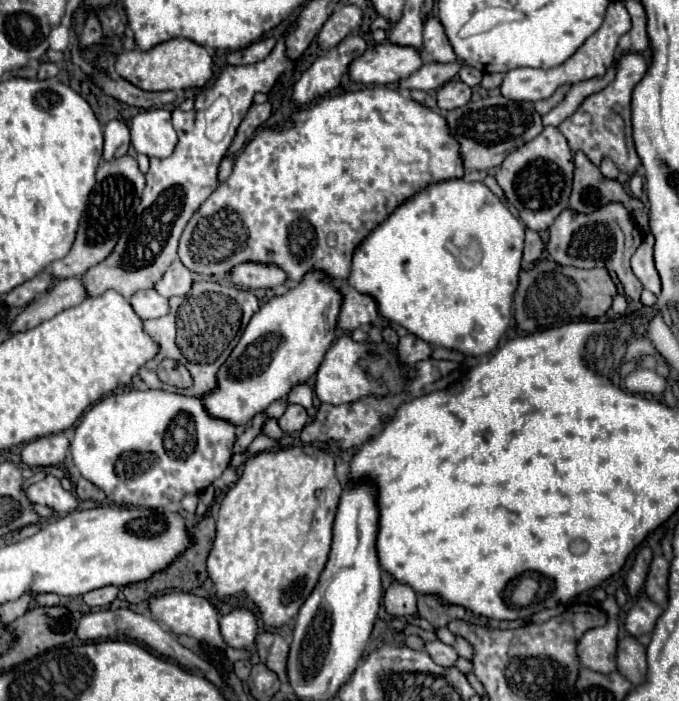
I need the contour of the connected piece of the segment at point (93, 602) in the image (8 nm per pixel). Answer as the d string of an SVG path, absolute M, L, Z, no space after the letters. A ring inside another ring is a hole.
M104 586L104 588L98 588L98 590L86 592L84 594L84 602L90 608L102 608L102 606L108 606L116 598L116 594L118 594L116 586Z

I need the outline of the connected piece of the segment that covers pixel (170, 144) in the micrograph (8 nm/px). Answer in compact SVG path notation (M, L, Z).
M154 108L136 114L130 124L130 136L138 154L154 158L170 156L178 142L170 110L166 108Z

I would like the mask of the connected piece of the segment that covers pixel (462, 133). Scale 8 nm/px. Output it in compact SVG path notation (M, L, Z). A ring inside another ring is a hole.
M486 96L478 102L454 108L446 114L446 122L452 138L460 144L460 158L466 170L498 168L510 152L536 138L544 128L540 114L534 112L530 102L512 102L504 96Z

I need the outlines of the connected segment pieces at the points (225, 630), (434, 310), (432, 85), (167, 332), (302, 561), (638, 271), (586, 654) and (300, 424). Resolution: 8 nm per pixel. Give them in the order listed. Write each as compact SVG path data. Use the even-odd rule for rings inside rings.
M236 608L220 618L220 632L224 636L224 642L232 648L252 648L256 630L258 624L250 610Z
M462 178L442 180L404 200L360 242L352 258L348 284L360 294L372 296L378 302L380 316L400 324L416 338L466 356L490 356L512 318L512 298L518 286L522 248L522 222L484 182L466 182Z
M462 60L454 64L438 64L438 62L424 62L418 72L398 82L398 90L436 90L444 86L448 80L452 80L458 70L462 68Z
M194 282L192 290L186 296L170 298L170 312L156 320L146 320L146 332L158 340L160 352L154 360L150 360L142 370L140 378L148 384L148 370L156 370L156 366L164 358L172 358L186 366L192 374L194 384L188 390L182 390L184 396L204 396L216 388L216 372L230 356L234 346L238 344L246 324L250 322L252 314L258 310L258 300L250 290L238 290L232 284L218 284L218 282Z
M298 446L280 452L260 452L248 458L242 476L228 488L220 504L216 538L206 560L206 570L214 584L216 596L224 602L234 596L252 600L254 606L260 610L262 622L270 628L282 628L288 620L292 620L298 614L302 602L314 590L318 576L326 566L340 494L342 486L334 474L334 458L314 446ZM316 490L322 490L320 498L316 496Z
M648 234L632 258L632 270L634 270L636 278L642 282L642 286L658 296L660 294L660 276L654 268L654 260L652 260L652 244L654 244L654 238Z
M608 596L600 605L601 609L607 615L607 622L600 628L590 628L582 634L582 638L578 640L576 644L576 654L578 654L578 660L582 666L590 668L590 670L596 670L596 672L602 672L602 674L608 674L616 668L616 644L618 644L618 619L619 619L619 607L614 596Z
M290 404L290 406L286 408L286 412L282 414L282 418L278 420L280 428L282 428L284 432L288 432L288 434L300 432L300 430L306 426L306 422L308 422L308 412L306 412L306 408L300 406L300 404Z

